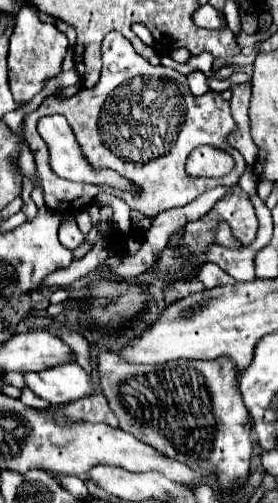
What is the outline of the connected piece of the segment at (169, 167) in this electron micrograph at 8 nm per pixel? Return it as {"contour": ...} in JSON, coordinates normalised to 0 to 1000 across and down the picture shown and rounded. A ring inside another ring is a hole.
{"contour":[[[388,66],[367,85],[367,149],[353,169],[331,177],[288,177],[259,193],[201,193],[180,189],[158,205],[94,229],[86,237],[86,268],[108,284],[129,320],[137,320],[137,356],[158,372],[165,412],[187,412],[201,423],[273,427],[309,408],[338,404],[345,388],[381,380],[360,368],[317,364],[259,364],[209,352],[180,336],[180,308],[158,276],[137,268],[137,237],[158,229],[230,229],[259,249],[259,260],[295,292],[295,304],[317,320],[360,320],[367,332],[396,332],[432,348],[489,360],[511,372],[504,392],[475,392],[468,384],[410,384],[446,396],[468,416],[504,419],[511,427],[554,435],[568,423],[655,412],[698,400],[712,388],[784,372],[784,368],[849,368],[863,348],[885,336],[878,312],[813,284],[813,268],[842,264],[849,241],[827,225],[827,209],[799,201],[791,185],[748,181],[727,193],[683,185],[669,153],[604,133],[554,133],[518,113],[504,113],[468,82],[432,66]],[[777,280],[784,292],[842,308],[849,332],[835,348],[791,356],[698,356],[669,344],[669,316],[698,292]]]}

